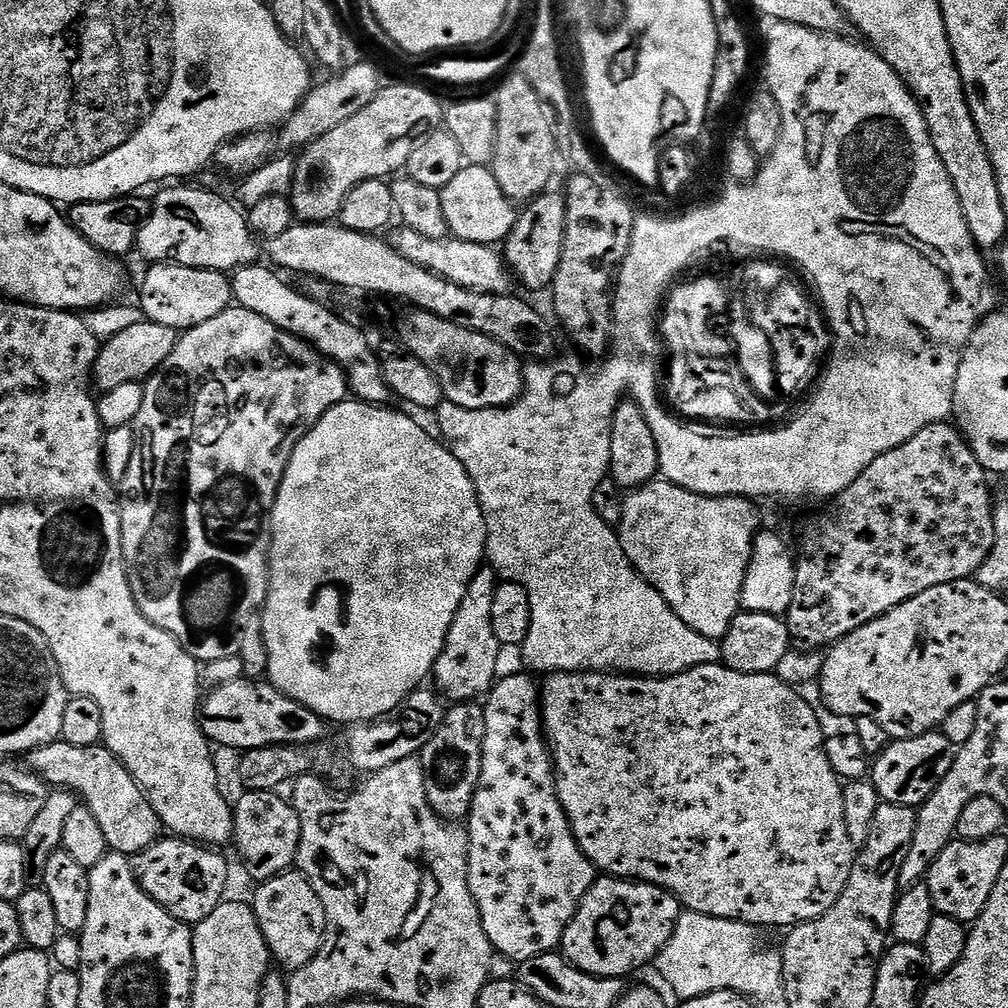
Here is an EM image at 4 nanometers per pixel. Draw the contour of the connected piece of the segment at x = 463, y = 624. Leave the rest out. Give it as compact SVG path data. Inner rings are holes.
M491 566L481 567L466 590L466 598L462 598L462 606L458 606L458 614L454 614L450 634L446 634L444 649L434 669L435 687L449 701L479 701L492 691L498 679L496 667L500 664L502 645L498 642L498 634L494 634L494 594L497 587L496 571Z

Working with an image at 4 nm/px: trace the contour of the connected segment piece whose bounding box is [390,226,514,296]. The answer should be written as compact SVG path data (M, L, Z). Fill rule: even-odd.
M407 226L393 231L390 243L403 256L410 258L410 262L418 262L418 266L426 266L426 270L430 270L450 282L458 282L458 286L463 288L469 288L475 292L489 292L495 296L507 296L513 291L514 273L508 267L503 255L493 245L475 244L455 238L447 240L426 238L425 235L418 234L418 230Z

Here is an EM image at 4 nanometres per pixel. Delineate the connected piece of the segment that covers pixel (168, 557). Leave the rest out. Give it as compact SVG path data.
M233 306L218 314L218 318L210 318L210 322L202 322L202 326L187 329L177 339L170 358L166 358L166 362L162 362L160 369L143 381L143 385L142 410L138 410L138 418L130 426L134 434L134 458L130 458L130 470L126 470L118 488L122 550L124 561L128 563L128 581L138 602L138 610L142 610L142 614L150 622L154 622L154 626L174 634L174 638L178 638L180 645L197 662L239 656L242 650L240 638L246 630L254 627L255 620L252 619L255 616L257 619L261 615L268 597L272 551L270 521L272 507L276 504L276 495L284 480L284 471L287 470L290 458L304 435L331 408L349 399L348 376L336 363L323 356L319 350L307 344L299 336L283 332L281 328L274 326L274 322L266 322L266 318L250 310Z

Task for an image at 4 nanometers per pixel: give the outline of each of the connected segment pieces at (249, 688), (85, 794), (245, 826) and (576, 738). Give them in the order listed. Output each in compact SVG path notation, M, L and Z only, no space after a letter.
M241 678L208 693L200 706L200 728L213 745L237 748L243 754L275 744L315 744L321 739L320 716L279 692L271 682Z
M63 742L47 744L27 753L26 764L45 784L56 790L71 790L89 808L102 825L109 849L129 858L146 850L162 836L162 825L154 806L146 798L144 789L134 782L130 770L110 749L103 746L83 748Z
M244 790L241 791L241 793L241 796L238 797L237 800L234 800L234 811L232 814L232 817L234 818L234 830L232 831L234 845L236 844L237 850L240 851L240 860L244 863L245 870L253 876L253 881L263 882L270 878L274 878L278 874L289 871L289 869L295 865L296 855L298 854L298 846L300 845L300 819L296 813L296 808L287 799L285 799L285 797L283 800L283 798L280 797L281 793L279 791L263 792L262 790Z
M723 663L707 664L697 668L688 668L684 672L679 672L673 676L638 676L635 674L613 674L607 672L553 672L547 677L548 681L542 684L542 719L546 739L550 745L550 751L556 770L556 793L564 807L564 813L568 815L568 821L572 827L572 833L576 839L576 845L586 854L589 862L595 866L605 876L617 876L620 880L639 880L646 884L656 884L660 888L665 888L667 892L673 892L680 900L681 905L689 912L706 914L714 918L726 918L727 920L740 920L744 924L754 924L761 929L784 928L791 929L798 924L805 924L807 920L816 920L846 890L850 882L850 870L856 861L857 845L850 842L850 834L846 834L846 814L842 814L842 794L844 784L835 770L831 768L827 760L827 752L824 749L826 731L820 725L820 716L799 696L797 689L793 685L787 684L775 674L763 672L762 674L742 674L733 668L725 668Z

